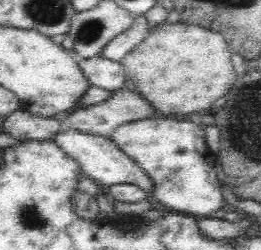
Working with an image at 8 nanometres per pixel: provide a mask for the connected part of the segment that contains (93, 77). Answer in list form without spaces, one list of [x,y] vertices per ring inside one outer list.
[[[100,55],[78,62],[91,85],[116,91],[124,88],[127,74],[121,61],[113,61]]]

